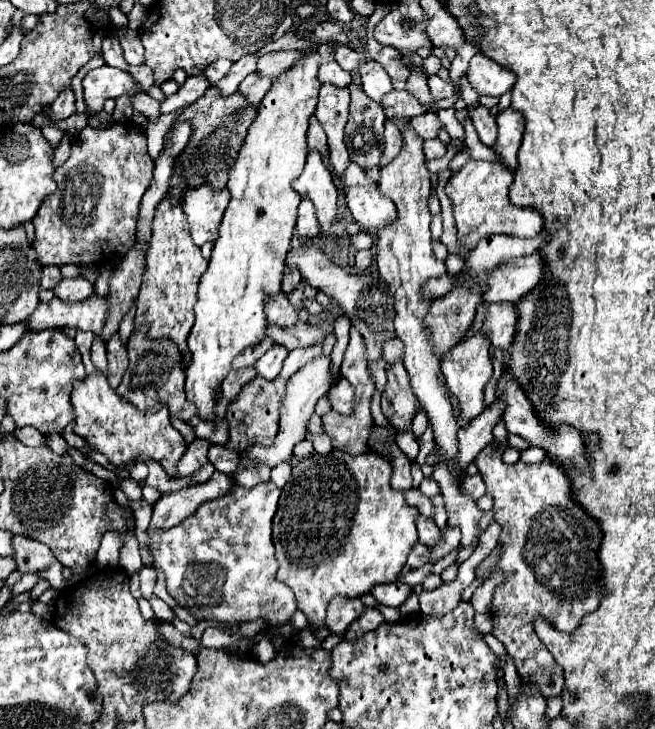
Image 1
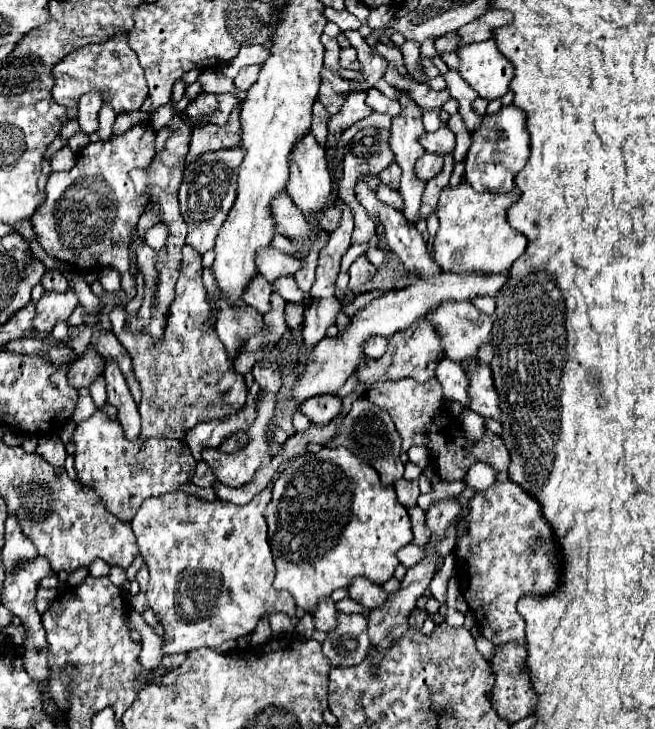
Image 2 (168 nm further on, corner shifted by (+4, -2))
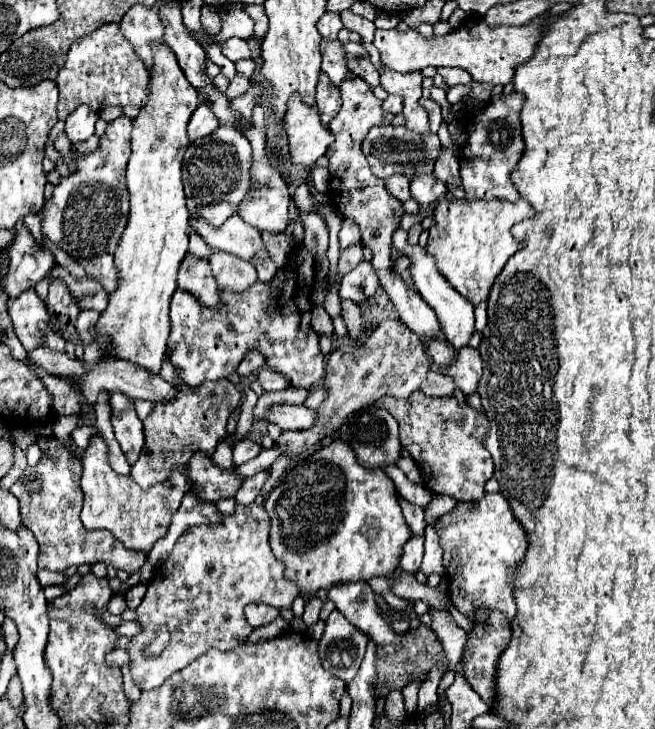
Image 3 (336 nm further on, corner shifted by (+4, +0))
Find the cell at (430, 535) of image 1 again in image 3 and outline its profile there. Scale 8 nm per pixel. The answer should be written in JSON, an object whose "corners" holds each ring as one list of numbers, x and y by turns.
{"corners":[[399,498,399,504,403,508,403,516,405,516,413,536,423,536,423,532,425,532,425,510,407,502,405,498]]}

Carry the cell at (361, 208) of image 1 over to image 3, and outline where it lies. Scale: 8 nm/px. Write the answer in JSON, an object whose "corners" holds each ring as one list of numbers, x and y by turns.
{"corners":[[397,228,395,230,395,248,409,256,411,258,411,266,409,266,409,272,411,272,411,278,413,278,413,284,415,284,415,290,423,296,423,300,437,312,439,320,441,320,441,330,447,338,447,342,459,350,463,346,467,346,473,330,475,330,475,316,473,316,473,304,469,300,465,300,457,290,451,288,451,284,445,280,445,276,439,274,439,270,435,268,435,260,431,260,433,256,427,254,427,250,419,244,409,244,407,240,407,230,403,228]]}

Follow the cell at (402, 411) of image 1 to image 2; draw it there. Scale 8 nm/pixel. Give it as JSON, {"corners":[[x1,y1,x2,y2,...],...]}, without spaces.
{"corners":[[403,378,399,382,379,382,367,394,367,400,379,408,385,408,391,414,391,418,403,438,405,452,411,446,425,446,429,450,431,464,435,466,441,480,447,480,447,482,463,480,469,466,475,462,485,462,495,472,505,472,509,466,509,452,497,434,487,430,485,438,477,444,473,444,473,442,469,442,469,438,465,438,459,418,455,418,449,412,449,408,443,404,443,392,441,392,437,378,431,378,425,384,417,384,411,378]]}

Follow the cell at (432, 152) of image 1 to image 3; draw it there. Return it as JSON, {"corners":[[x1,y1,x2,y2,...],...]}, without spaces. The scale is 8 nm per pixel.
{"corners":[[415,174,411,178,411,196,419,204,437,202,441,196,445,196,445,192,447,192,447,186,433,174]]}

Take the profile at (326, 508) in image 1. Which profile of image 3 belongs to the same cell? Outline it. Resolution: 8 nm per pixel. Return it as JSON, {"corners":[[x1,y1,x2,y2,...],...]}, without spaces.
{"corners":[[341,440,331,442,325,448,315,450,307,458,299,460,265,498,265,510,271,518,271,548,279,562,285,564,285,578,299,586,303,598,313,598,317,590,331,588,343,582,367,582,375,576,391,576,399,566,401,548,411,538,405,524,399,496,389,480,381,472,369,472,357,462,355,452]]}

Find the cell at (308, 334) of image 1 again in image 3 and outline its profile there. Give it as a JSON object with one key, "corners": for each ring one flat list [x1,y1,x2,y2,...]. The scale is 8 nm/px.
{"corners":[[187,254,185,264,181,264,179,288,191,292,207,308,219,308,221,304,221,290,211,274,209,262,193,254]]}

